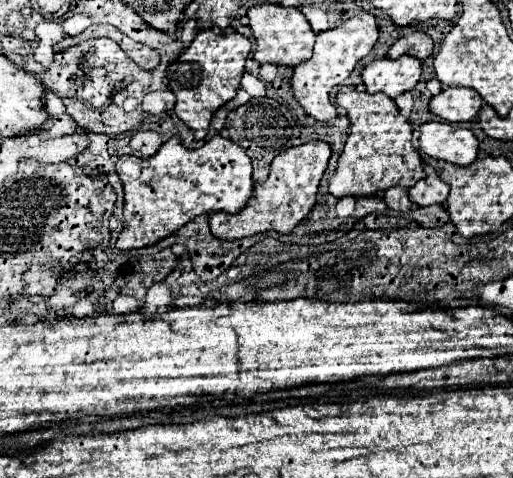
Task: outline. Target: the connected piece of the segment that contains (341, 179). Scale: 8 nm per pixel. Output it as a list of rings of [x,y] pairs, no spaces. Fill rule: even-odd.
[[[341,87],[337,91],[337,103],[347,111],[351,133],[347,137],[343,153],[339,155],[337,169],[329,181],[331,195],[341,199],[345,195],[375,195],[377,191],[387,191],[389,187],[409,189],[425,177],[421,169],[421,157],[411,141],[413,129],[409,121],[399,113],[391,97],[383,93],[359,93],[355,87]]]

